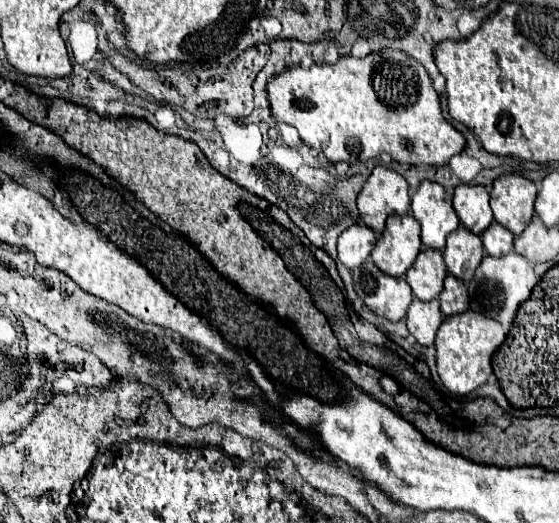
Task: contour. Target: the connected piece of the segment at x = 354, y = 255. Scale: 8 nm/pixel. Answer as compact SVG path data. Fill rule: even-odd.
M354 224L346 228L338 238L338 260L346 268L358 268L372 252L376 242L376 234L364 226Z

